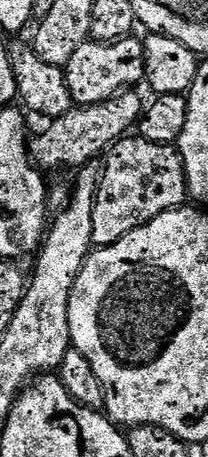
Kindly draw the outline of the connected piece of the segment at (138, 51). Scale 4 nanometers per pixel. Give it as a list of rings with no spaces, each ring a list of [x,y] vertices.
[[[129,36],[117,42],[84,42],[74,56],[70,56],[67,66],[63,67],[70,96],[77,107],[93,106],[109,102],[121,91],[128,92],[139,82],[145,81],[144,44],[136,36]]]

